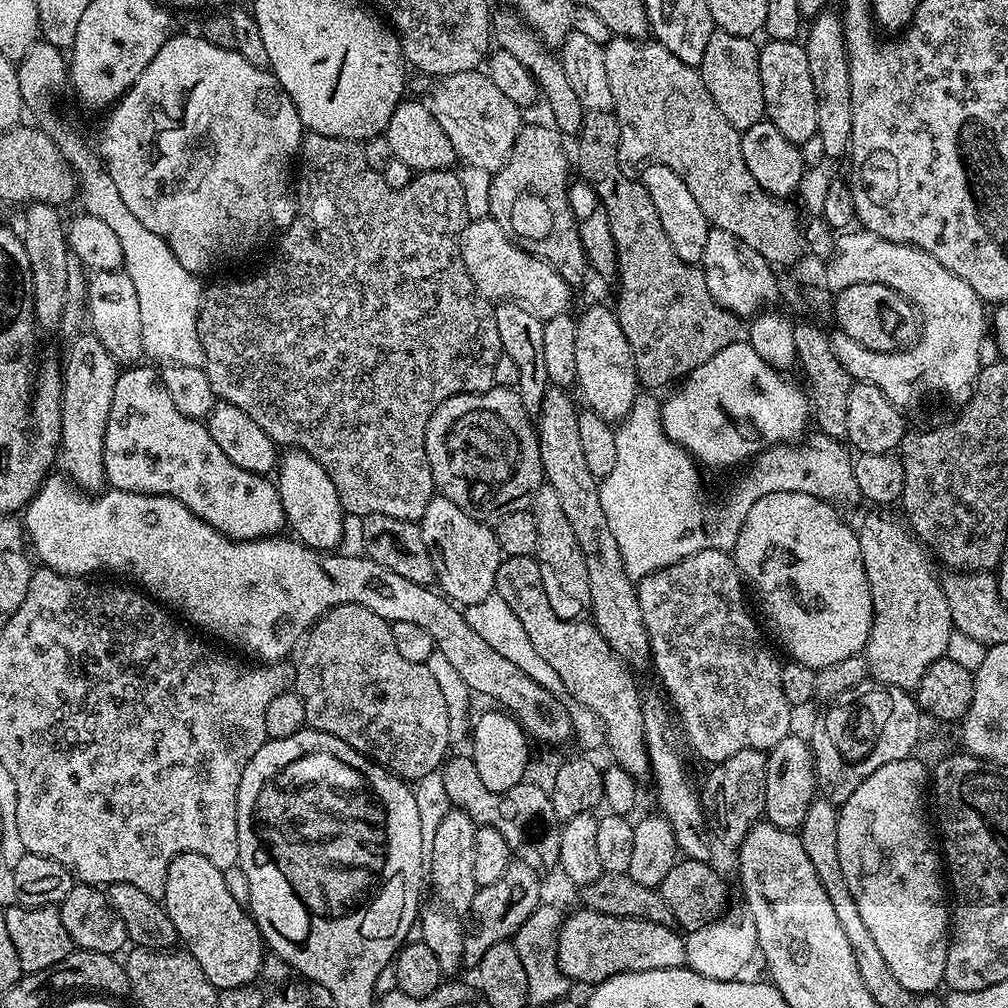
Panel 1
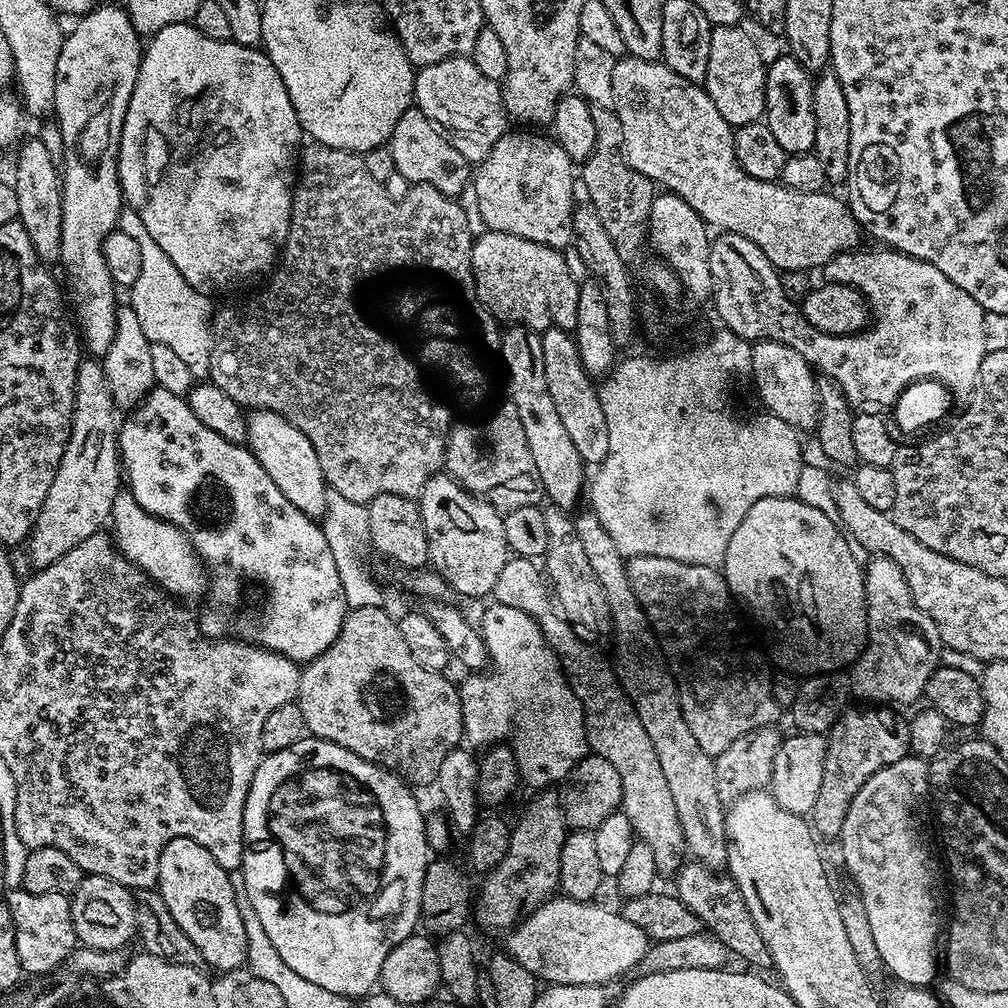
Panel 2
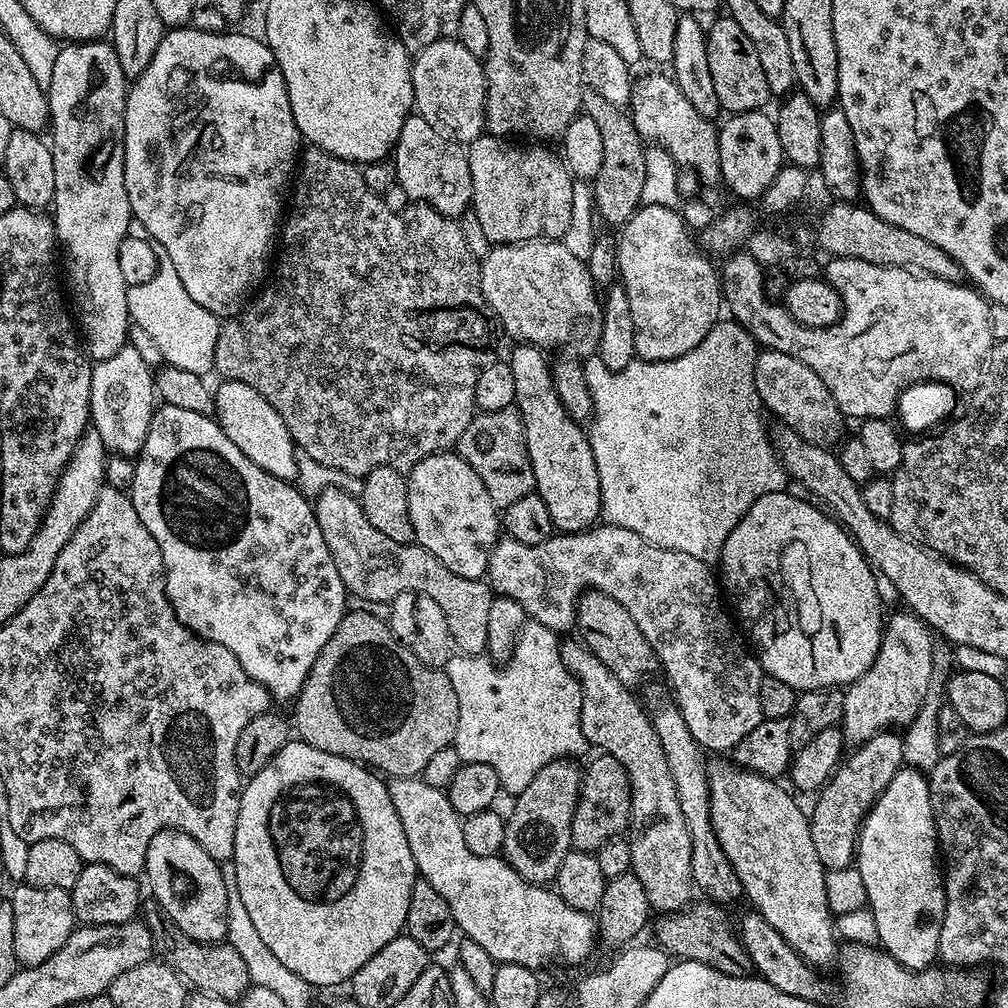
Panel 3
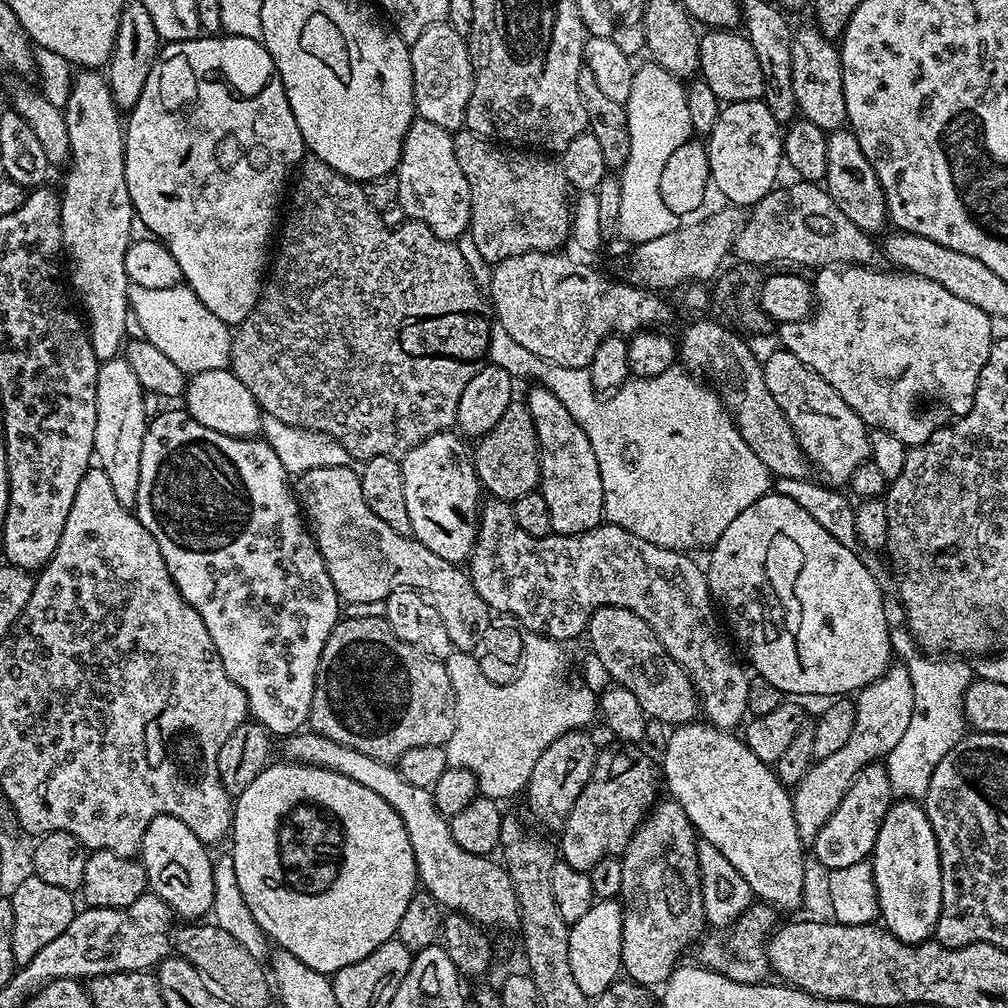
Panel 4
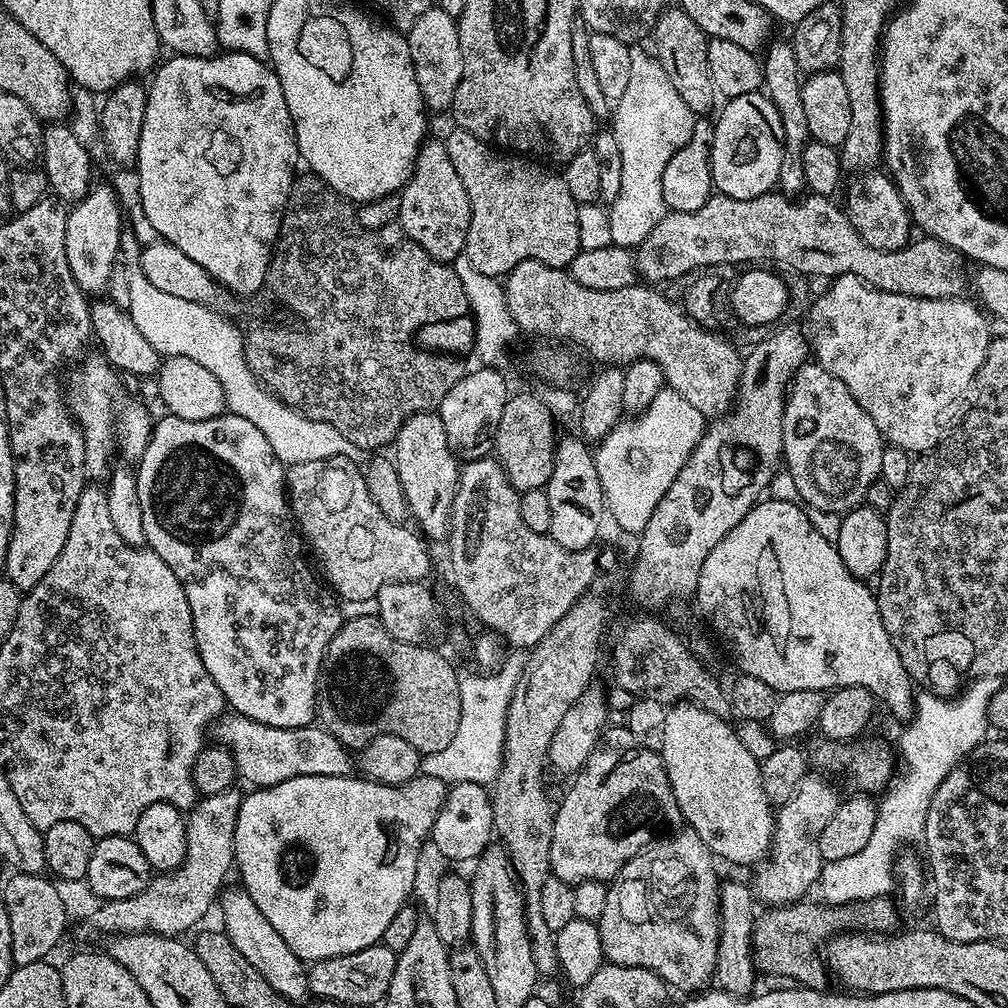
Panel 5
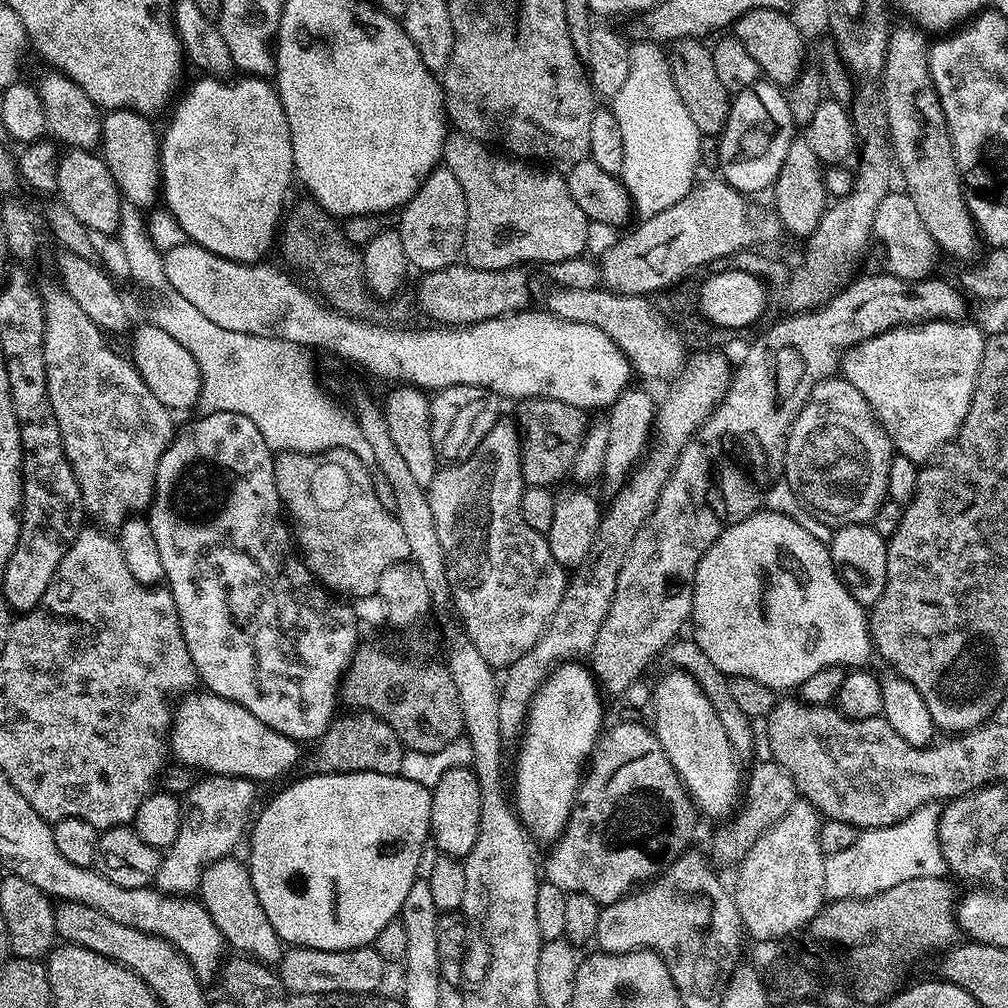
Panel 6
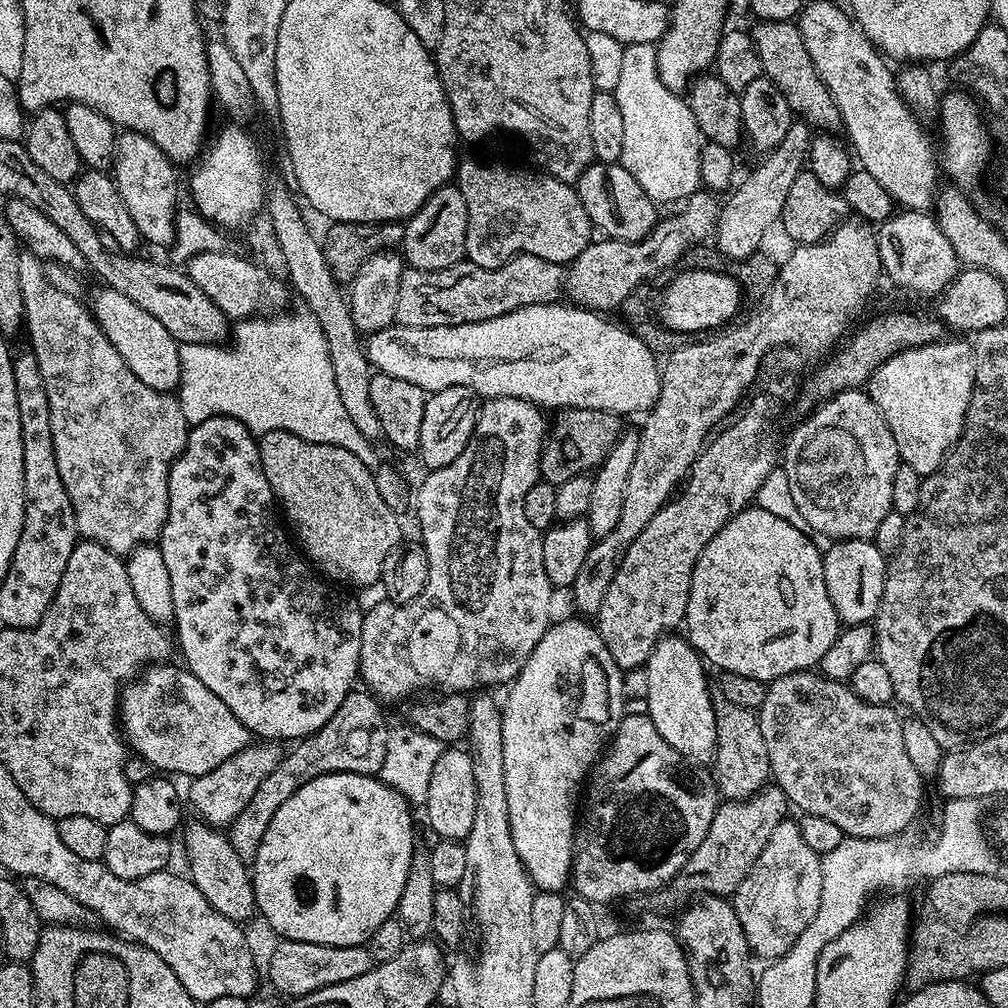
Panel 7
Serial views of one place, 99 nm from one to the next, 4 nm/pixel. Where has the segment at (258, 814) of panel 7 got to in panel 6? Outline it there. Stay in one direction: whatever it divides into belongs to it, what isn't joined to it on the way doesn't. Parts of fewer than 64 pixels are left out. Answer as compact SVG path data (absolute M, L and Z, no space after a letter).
M363 710L353 711L352 716L341 715L328 725L328 731L315 745L316 756L303 761L303 771L308 774L327 774L329 772L377 772L378 774L399 773L402 758L406 751L398 734L377 716Z

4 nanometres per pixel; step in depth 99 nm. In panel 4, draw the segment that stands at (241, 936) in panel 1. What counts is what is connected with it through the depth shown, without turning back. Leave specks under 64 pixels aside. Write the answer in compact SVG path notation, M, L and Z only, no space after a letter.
M159 816L150 822L150 826L146 826L146 834L142 838L139 859L142 861L148 875L149 889L155 895L164 899L179 919L181 916L181 921L196 922L207 917L212 911L212 903L214 902L212 867L214 860L212 856L208 857L208 852L209 849L197 838L194 830L190 830L190 826L186 826L186 822L178 822L178 818Z

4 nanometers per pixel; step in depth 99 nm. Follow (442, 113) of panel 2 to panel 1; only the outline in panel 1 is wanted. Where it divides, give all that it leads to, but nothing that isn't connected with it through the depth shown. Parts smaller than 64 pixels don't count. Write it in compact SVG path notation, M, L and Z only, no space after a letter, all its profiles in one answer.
M483 71L450 74L439 81L432 92L430 107L438 126L446 130L446 138L454 146L457 157L464 164L482 166L482 170L495 174L512 152L522 127L522 110L498 91L498 86L490 82Z

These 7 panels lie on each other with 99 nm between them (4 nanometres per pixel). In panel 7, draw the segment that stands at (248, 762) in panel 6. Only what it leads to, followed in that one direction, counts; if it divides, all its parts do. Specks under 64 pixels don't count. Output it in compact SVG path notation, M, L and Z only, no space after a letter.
M161 662L158 664L149 664L135 678L128 681L124 685L120 693L120 703L118 705L118 724L122 729L122 735L126 741L127 747L131 749L135 755L141 756L150 762L156 770L164 774L172 774L168 772L177 772L180 776L188 776L187 778L195 778L206 774L210 770L214 770L214 766L222 766L222 762L226 762L226 758L234 758L234 754L238 754L243 748L247 748L253 743L254 737L246 726L242 726L242 722L238 722L238 718L234 718L234 710L230 710L230 706L226 706L226 702L222 702L222 698L218 698L218 694L214 694L214 690L210 690L202 683L195 674L189 672L187 667L179 666L175 668L172 662Z

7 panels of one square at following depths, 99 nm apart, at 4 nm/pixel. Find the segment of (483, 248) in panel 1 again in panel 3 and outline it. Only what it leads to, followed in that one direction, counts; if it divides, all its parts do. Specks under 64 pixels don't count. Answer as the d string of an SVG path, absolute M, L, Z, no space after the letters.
M523 240L517 244L497 244L489 247L480 260L480 289L490 306L493 316L496 317L499 327L504 328L513 336L513 341L521 344L532 344L535 348L551 350L551 348L560 348L565 353L571 354L577 358L587 358L596 352L598 338L602 334L602 310L604 309L601 297L598 295L598 289L595 282L590 278L590 270L583 259L580 260L564 245L560 240Z

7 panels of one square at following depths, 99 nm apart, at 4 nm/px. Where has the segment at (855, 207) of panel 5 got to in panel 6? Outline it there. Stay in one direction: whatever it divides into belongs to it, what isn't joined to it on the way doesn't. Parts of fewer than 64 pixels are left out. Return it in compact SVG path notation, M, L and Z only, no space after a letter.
M889 190L878 202L878 210L874 210L874 226L872 240L880 247L884 255L883 271L889 276L897 276L903 280L923 280L933 275L932 267L936 264L938 249L934 238L930 238L930 230L922 226L922 218L918 218L911 195L907 191Z

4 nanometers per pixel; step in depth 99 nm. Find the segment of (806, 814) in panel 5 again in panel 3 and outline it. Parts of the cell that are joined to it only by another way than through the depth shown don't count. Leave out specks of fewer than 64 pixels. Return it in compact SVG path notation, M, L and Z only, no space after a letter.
M903 610L887 617L880 649L866 674L843 689L842 731L849 745L864 744L880 732L899 729L911 724L924 700L934 677L936 652L932 648L934 633L915 612Z

